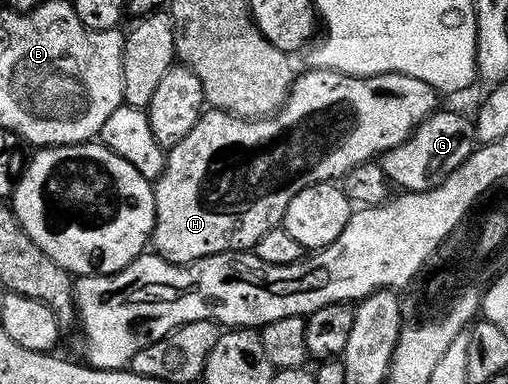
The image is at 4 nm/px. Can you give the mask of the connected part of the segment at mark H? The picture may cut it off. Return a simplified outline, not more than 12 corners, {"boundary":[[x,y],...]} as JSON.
{"boundary":[[307,69],[204,110],[154,180],[154,254],[251,251],[297,193],[436,110],[400,71]]}

